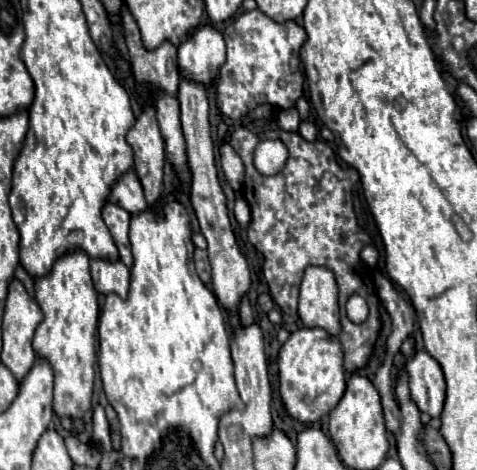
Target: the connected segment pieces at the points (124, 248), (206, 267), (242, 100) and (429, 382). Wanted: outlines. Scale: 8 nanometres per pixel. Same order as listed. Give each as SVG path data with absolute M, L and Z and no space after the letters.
M106 204L102 216L104 216L104 222L106 222L106 226L108 226L108 230L110 230L116 246L118 246L120 260L122 260L128 268L132 268L134 258L132 258L132 252L130 252L130 240L128 240L130 214L128 214L124 208L116 206L116 204Z
M194 250L194 266L196 266L196 272L200 276L200 280L204 284L210 284L212 276L210 276L210 262L208 262L208 254L206 250Z
M252 10L240 14L240 18L234 18L226 30L224 30L224 40L226 40L226 64L220 68L220 82L218 82L218 108L222 114L228 118L242 118L246 116L246 108L252 110L258 104L272 104L282 110L294 108L296 100L302 96L302 86L304 86L304 76L300 72L300 46L306 40L306 32L302 26L298 26L294 20L290 22L274 22L268 18L262 10Z
M418 350L406 368L410 374L412 400L418 404L420 412L440 416L446 398L446 382L440 364L426 350Z

